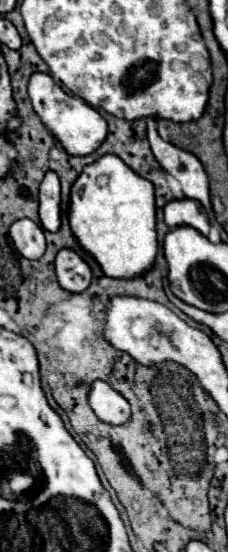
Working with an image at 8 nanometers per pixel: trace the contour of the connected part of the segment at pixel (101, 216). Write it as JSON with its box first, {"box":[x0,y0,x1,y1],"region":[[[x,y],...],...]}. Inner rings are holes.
{"box":[69,155,157,279],"region":[[[117,155],[99,157],[73,183],[69,223],[81,247],[95,257],[105,275],[131,279],[153,267],[157,255],[153,185],[129,169]]]}

